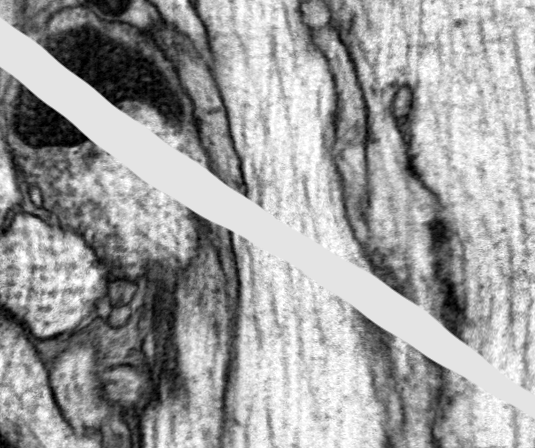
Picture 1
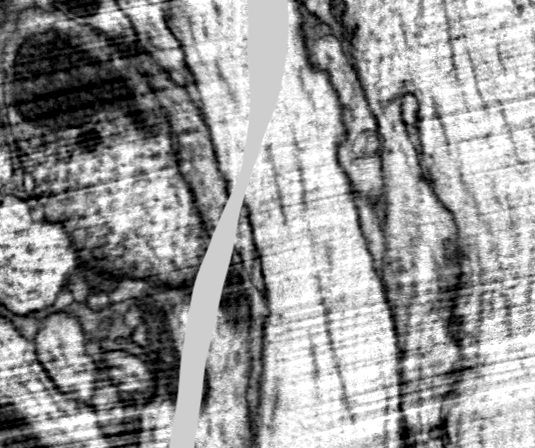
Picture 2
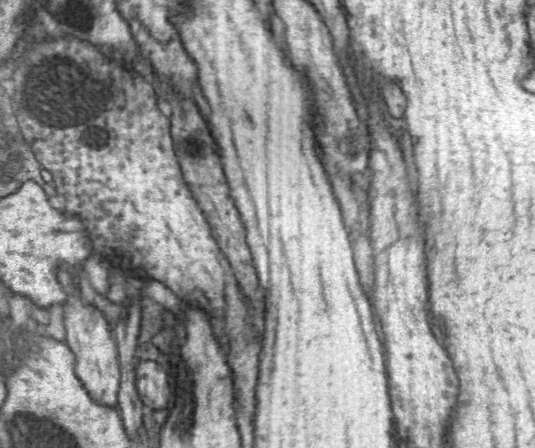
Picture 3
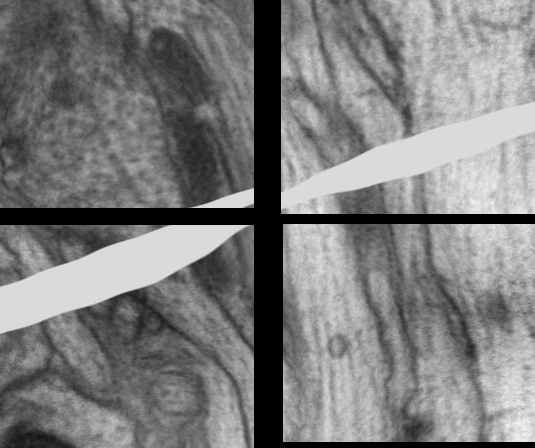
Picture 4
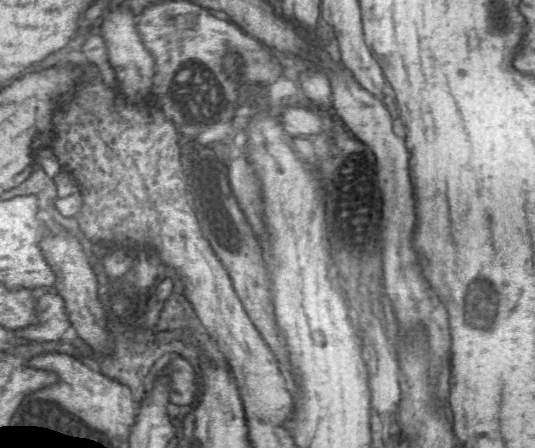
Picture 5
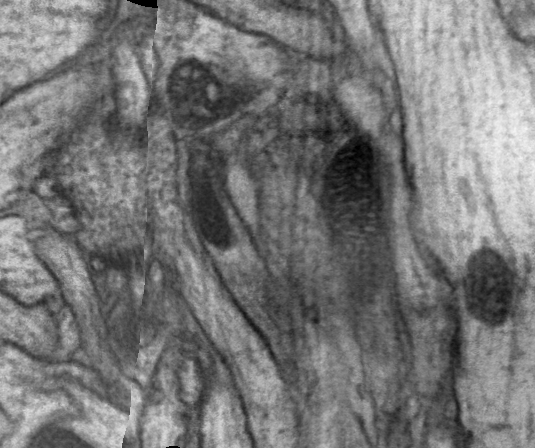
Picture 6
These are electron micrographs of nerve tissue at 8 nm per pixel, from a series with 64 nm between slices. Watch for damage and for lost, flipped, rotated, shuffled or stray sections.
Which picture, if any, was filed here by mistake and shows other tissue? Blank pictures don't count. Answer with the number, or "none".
none

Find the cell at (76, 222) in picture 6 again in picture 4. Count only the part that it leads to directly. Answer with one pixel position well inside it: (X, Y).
(13, 178)

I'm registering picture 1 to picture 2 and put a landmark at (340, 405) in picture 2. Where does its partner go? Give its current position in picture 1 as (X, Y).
(310, 416)

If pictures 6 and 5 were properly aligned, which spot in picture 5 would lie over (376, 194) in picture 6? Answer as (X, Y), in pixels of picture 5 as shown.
(378, 204)

